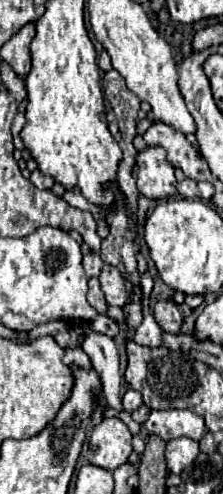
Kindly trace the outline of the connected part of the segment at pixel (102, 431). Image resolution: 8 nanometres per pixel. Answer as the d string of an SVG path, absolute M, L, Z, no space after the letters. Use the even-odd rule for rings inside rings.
M106 417L90 435L88 459L92 465L114 471L128 461L132 453L132 435L118 417Z

